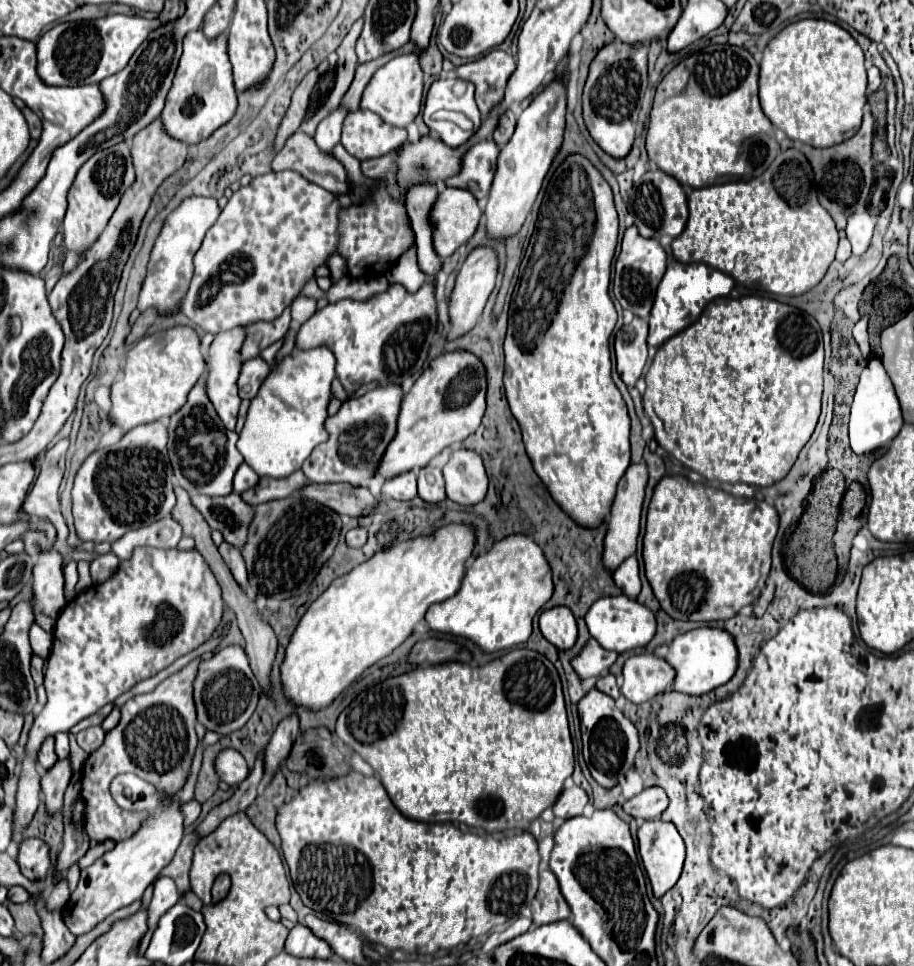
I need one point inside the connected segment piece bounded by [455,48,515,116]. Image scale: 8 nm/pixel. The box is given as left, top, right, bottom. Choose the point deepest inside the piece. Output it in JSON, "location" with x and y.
{"location":[489,74]}

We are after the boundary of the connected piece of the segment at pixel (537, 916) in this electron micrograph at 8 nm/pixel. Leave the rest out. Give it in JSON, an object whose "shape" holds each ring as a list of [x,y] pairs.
{"shape":[[[550,869],[539,872],[539,887],[531,902],[531,912],[533,924],[537,927],[571,918],[571,910],[561,894],[559,882]]]}

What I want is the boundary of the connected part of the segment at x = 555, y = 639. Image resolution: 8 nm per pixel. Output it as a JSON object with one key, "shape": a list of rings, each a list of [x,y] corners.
{"shape":[[[555,606],[545,610],[539,616],[539,626],[543,636],[555,644],[559,650],[567,650],[577,640],[577,624],[575,616],[567,606]]]}

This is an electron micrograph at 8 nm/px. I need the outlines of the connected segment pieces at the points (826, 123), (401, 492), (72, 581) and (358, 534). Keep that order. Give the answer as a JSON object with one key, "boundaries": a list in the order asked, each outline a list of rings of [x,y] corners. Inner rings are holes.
{"boundaries":[[[[799,20],[789,24],[767,44],[759,68],[761,108],[771,124],[783,130],[793,142],[827,148],[851,138],[859,130],[867,102],[867,72],[863,66],[863,50],[841,26],[827,20]]],[[[405,472],[383,484],[383,496],[393,500],[413,500],[417,496],[417,476],[415,472]]],[[[68,564],[65,569],[65,596],[71,600],[75,596],[75,586],[79,580],[77,564]]],[[[357,526],[357,528],[349,530],[345,540],[347,540],[349,548],[361,548],[361,546],[365,546],[365,542],[367,542],[367,528]]]]}

